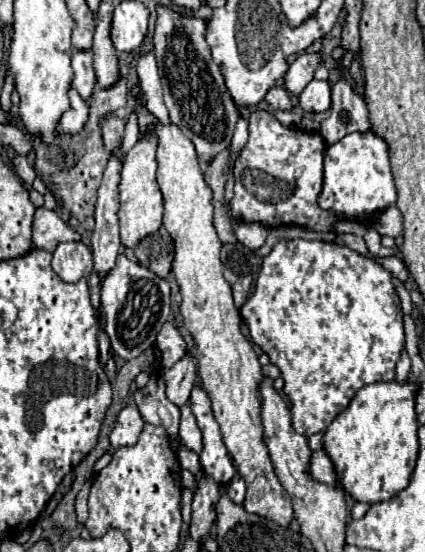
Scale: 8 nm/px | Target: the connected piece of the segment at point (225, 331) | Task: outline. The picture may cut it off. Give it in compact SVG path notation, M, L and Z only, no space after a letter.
M146 108L138 112L138 124L140 132L144 132L148 124L154 124L154 134L158 136L156 176L164 196L164 228L176 246L172 272L182 294L180 314L186 330L194 338L198 374L212 400L212 412L220 426L224 444L248 488L244 508L280 526L288 526L292 520L292 502L274 474L264 442L264 426L260 416L260 384L264 374L258 354L240 330L242 318L234 306L230 284L222 276L222 242L212 226L212 190L204 182L192 140L186 138L178 126L162 126Z

